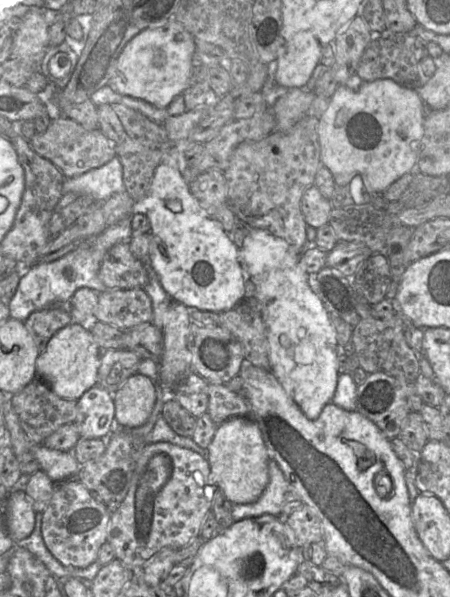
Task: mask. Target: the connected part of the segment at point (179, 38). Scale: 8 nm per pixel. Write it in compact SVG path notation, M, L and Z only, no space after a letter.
M175 19L162 27L145 29L128 41L117 57L108 85L118 94L166 108L188 84L194 51L193 36Z

